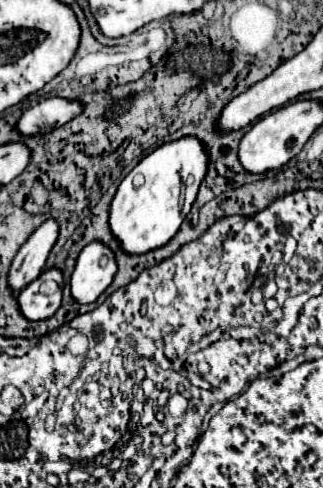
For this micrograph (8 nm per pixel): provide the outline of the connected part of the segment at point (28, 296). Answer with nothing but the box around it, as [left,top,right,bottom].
[17,270,63,320]

